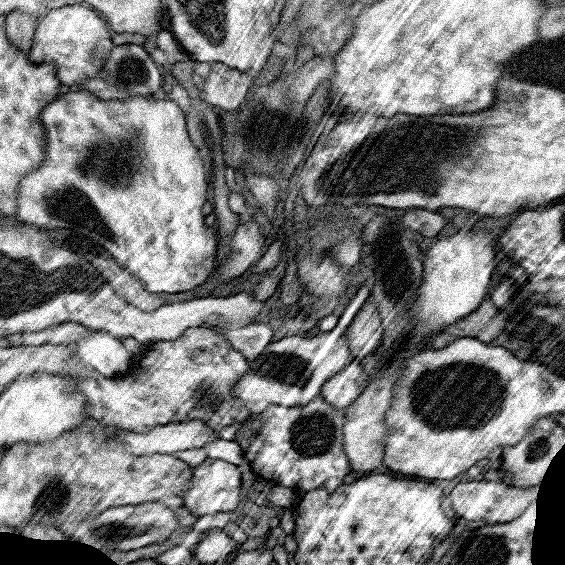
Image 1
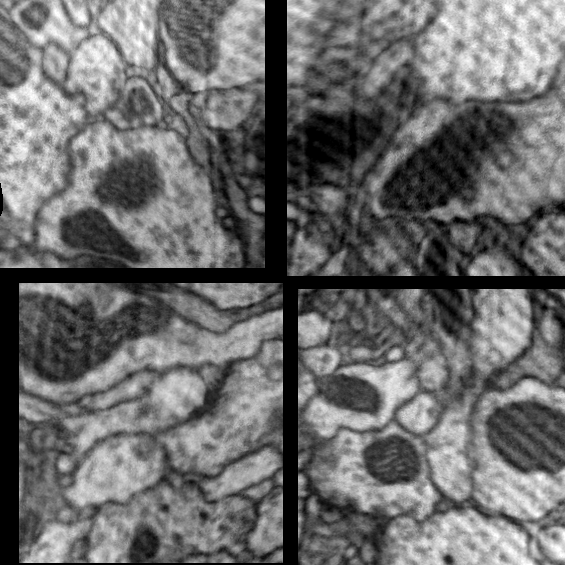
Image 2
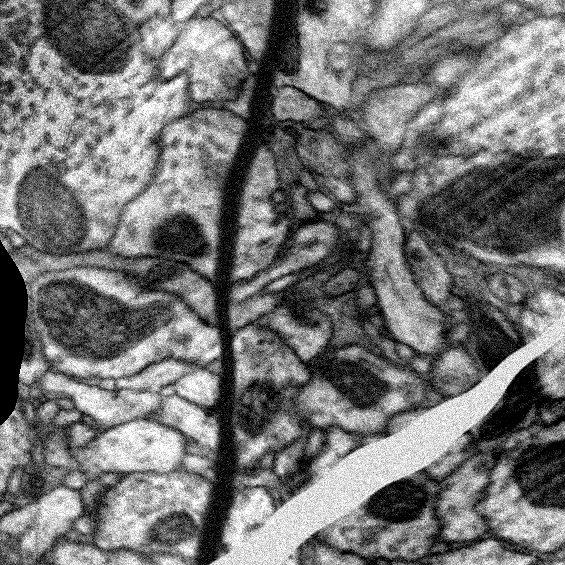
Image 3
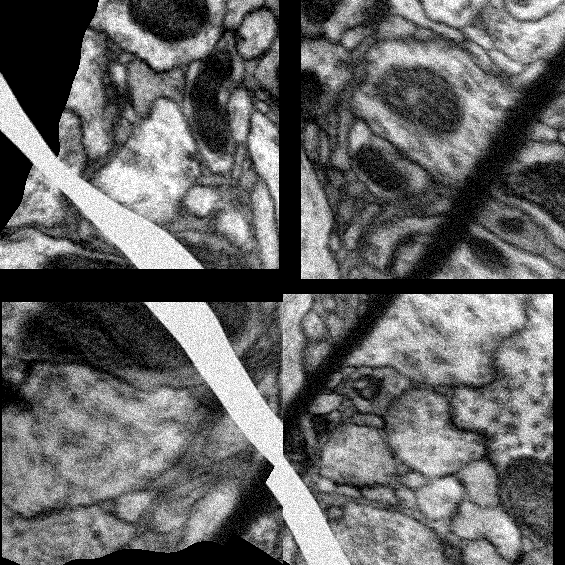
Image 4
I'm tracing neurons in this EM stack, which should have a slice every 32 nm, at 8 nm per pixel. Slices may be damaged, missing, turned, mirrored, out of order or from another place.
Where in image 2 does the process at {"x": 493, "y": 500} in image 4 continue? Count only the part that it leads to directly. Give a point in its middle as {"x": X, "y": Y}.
{"x": 56, "y": 62}

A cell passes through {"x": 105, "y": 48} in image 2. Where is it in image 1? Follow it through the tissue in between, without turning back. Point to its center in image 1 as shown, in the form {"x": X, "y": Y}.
{"x": 73, "y": 38}

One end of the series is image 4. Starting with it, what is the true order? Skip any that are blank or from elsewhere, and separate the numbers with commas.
4, 3, 1, 2

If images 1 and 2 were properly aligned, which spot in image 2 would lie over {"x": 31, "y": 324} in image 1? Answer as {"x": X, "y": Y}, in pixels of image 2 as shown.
{"x": 100, "y": 385}

